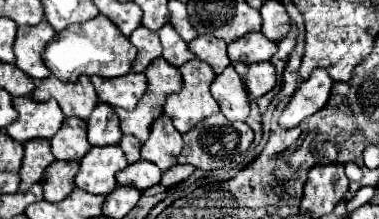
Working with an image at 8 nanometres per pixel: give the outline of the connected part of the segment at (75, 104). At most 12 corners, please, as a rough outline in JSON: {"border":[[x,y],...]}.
{"border":[[87,75],[37,81],[35,101],[55,99],[65,117],[87,119],[99,101]]}

